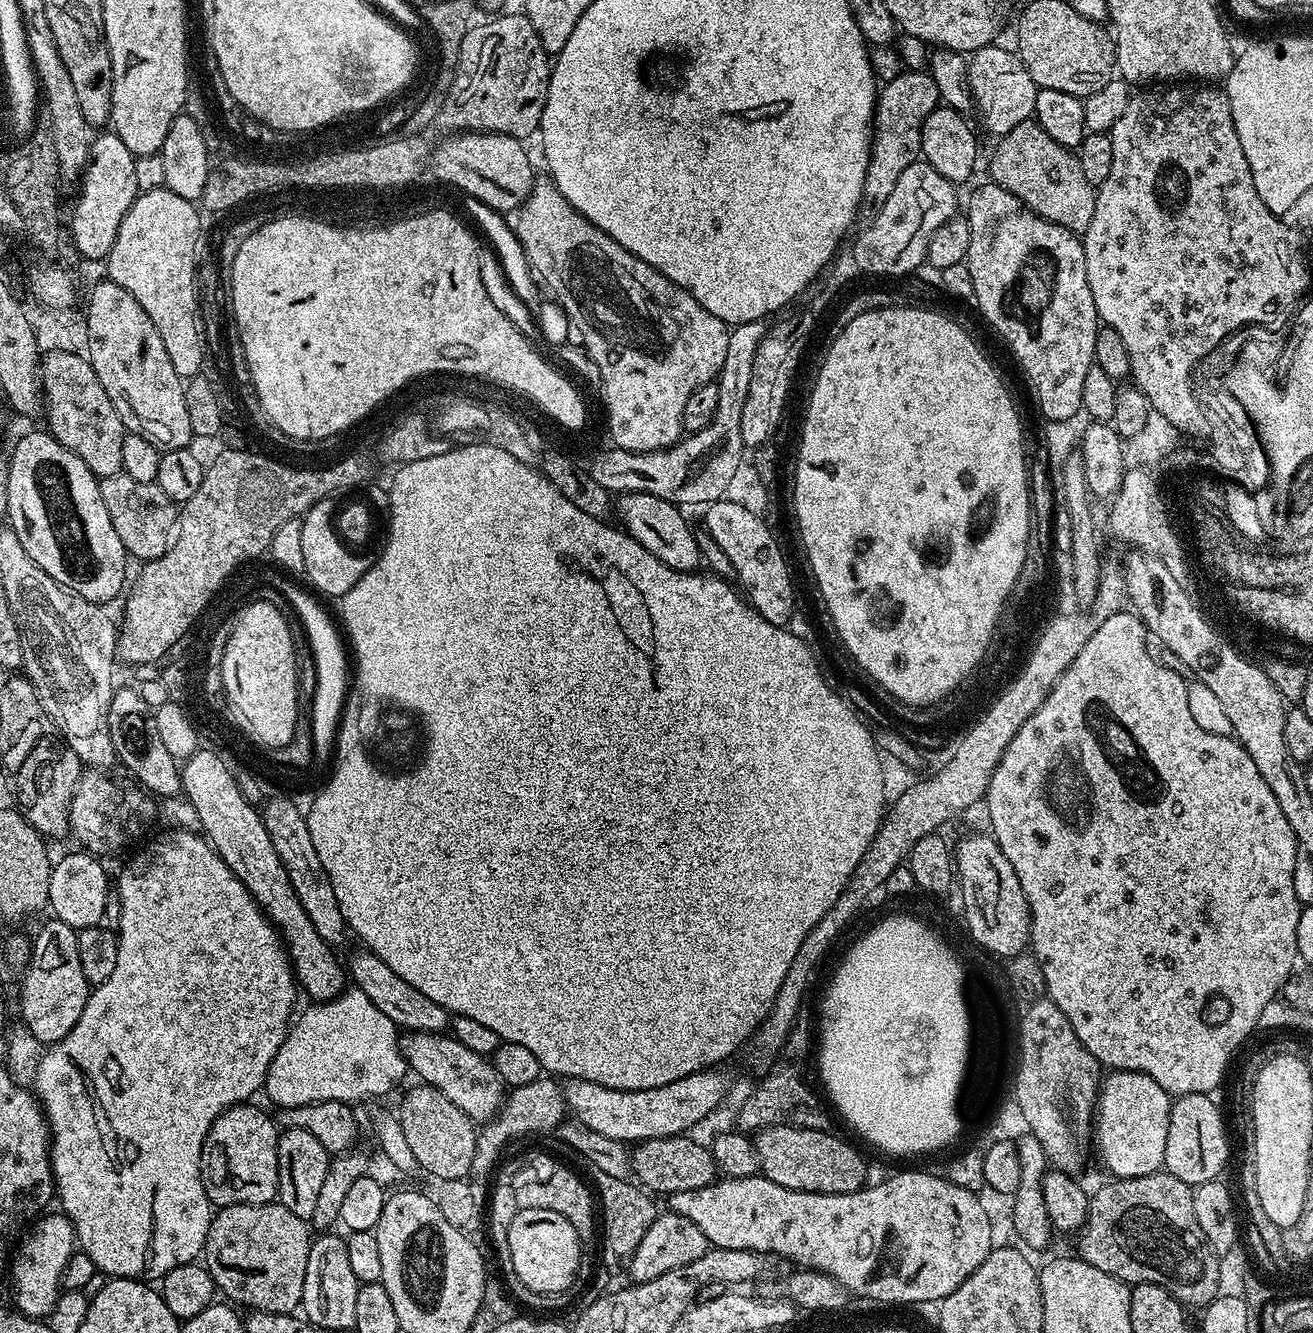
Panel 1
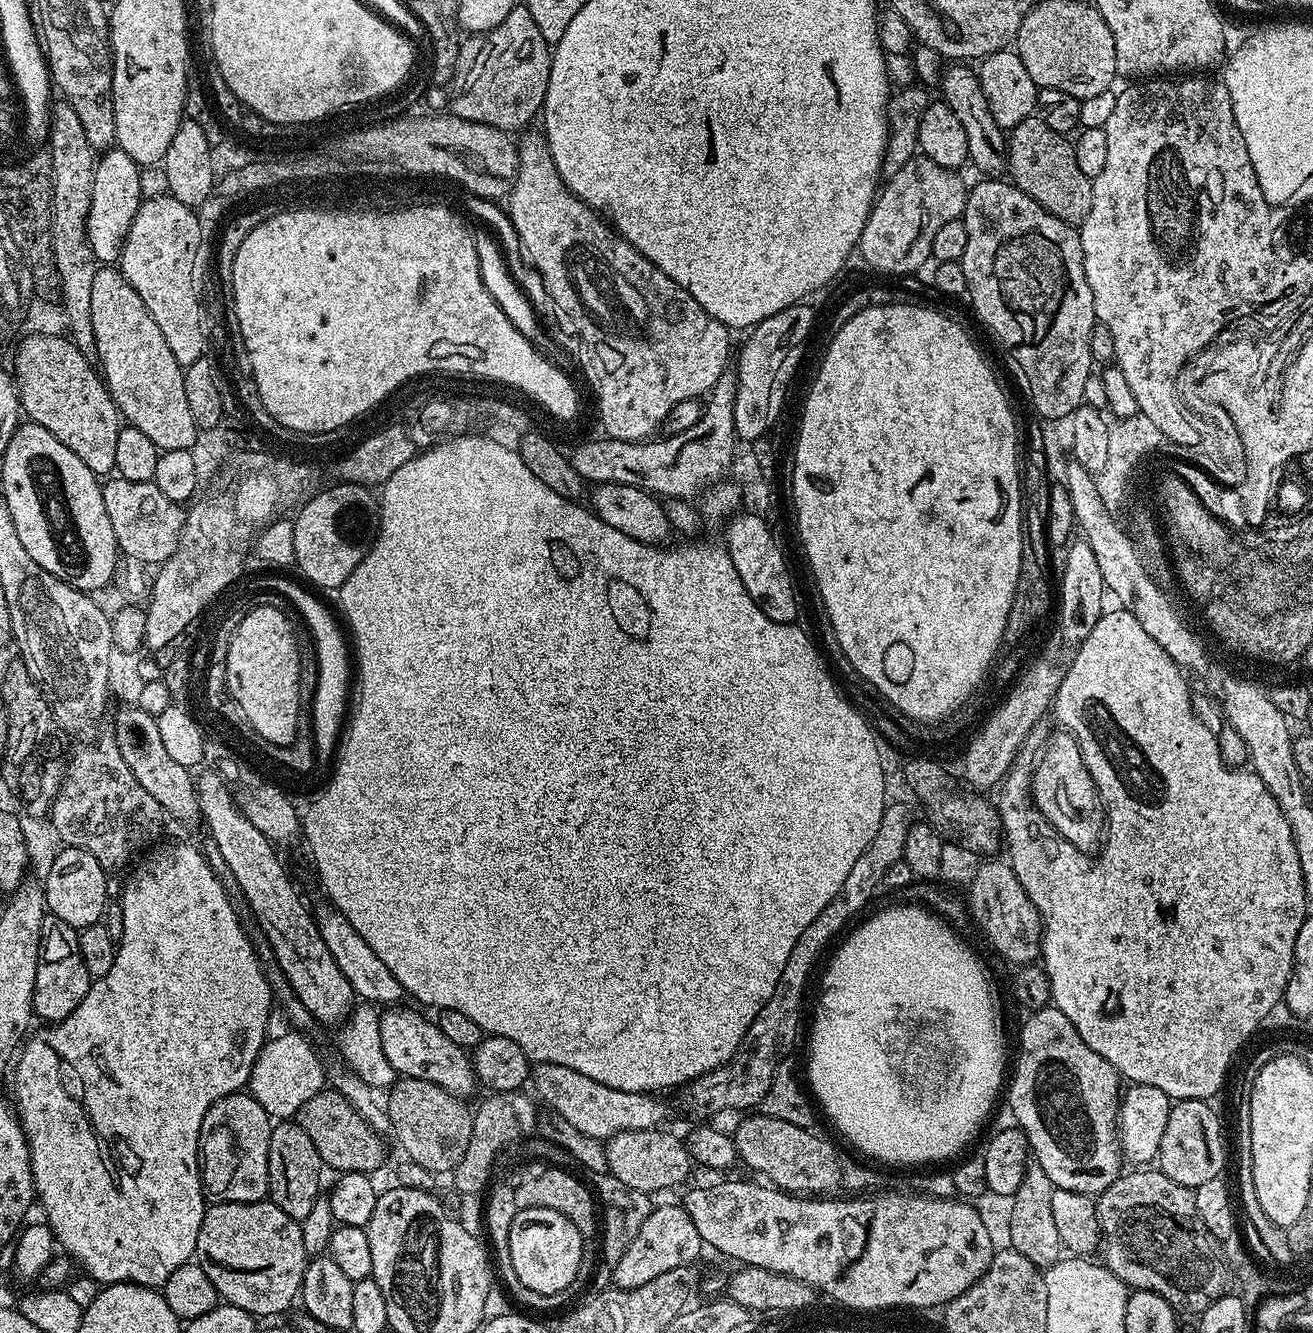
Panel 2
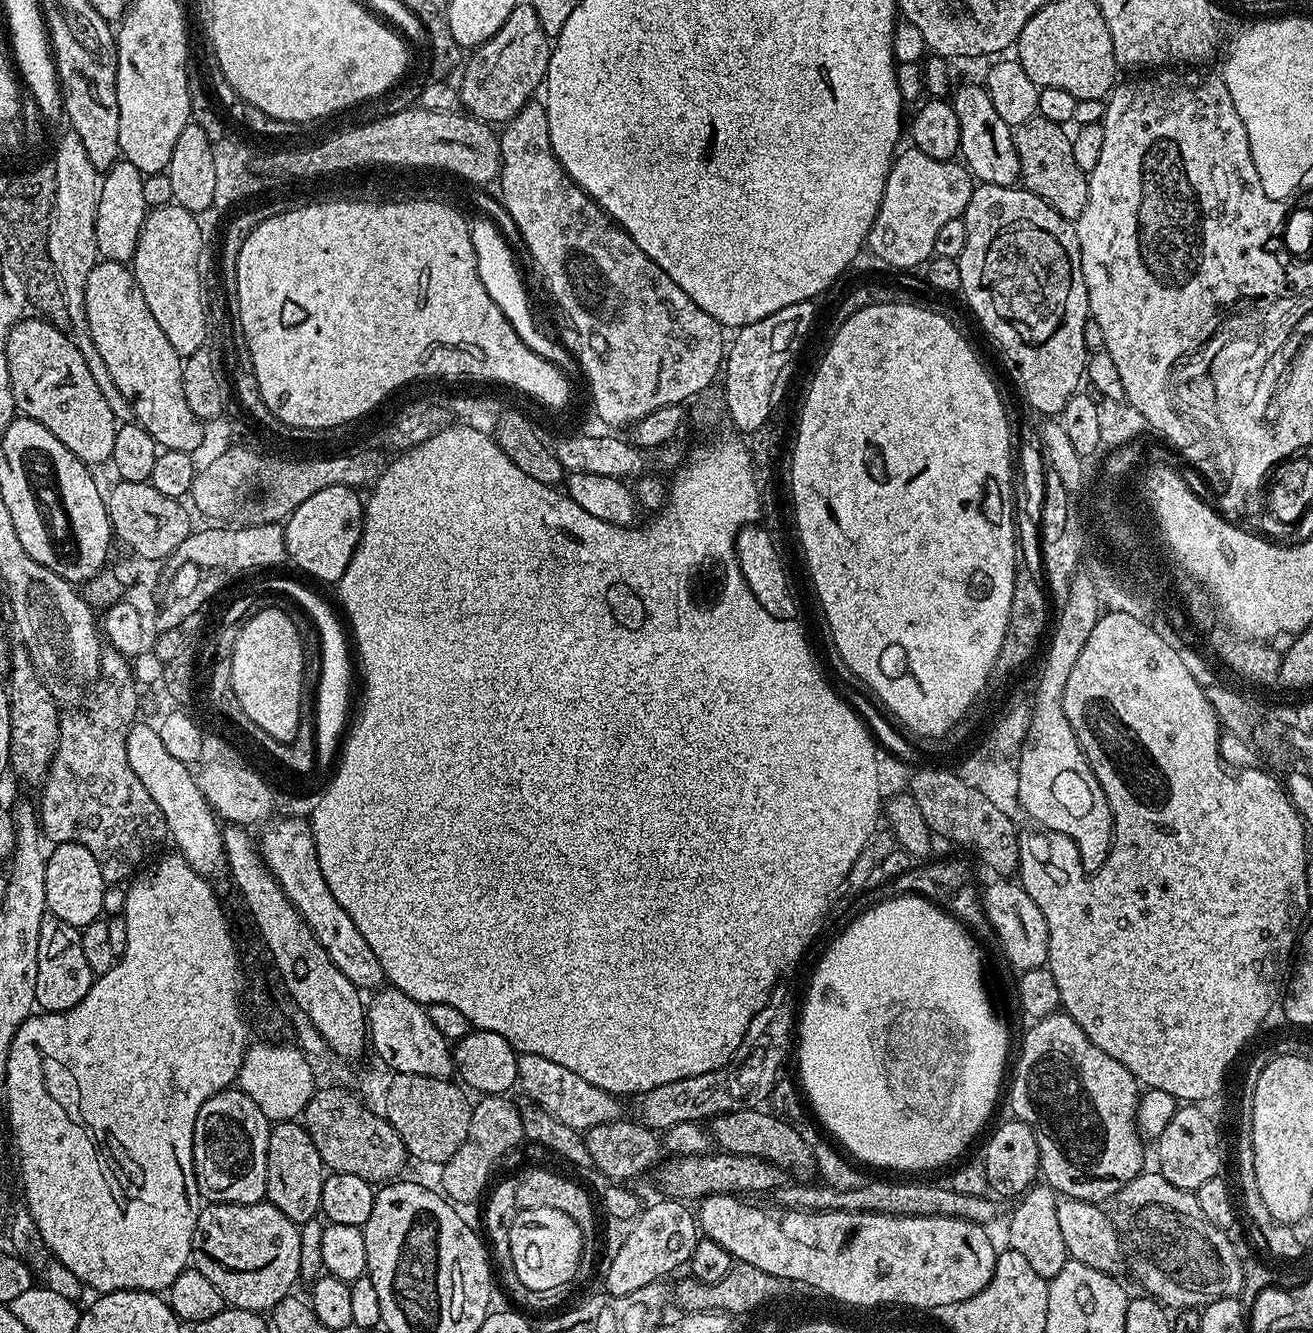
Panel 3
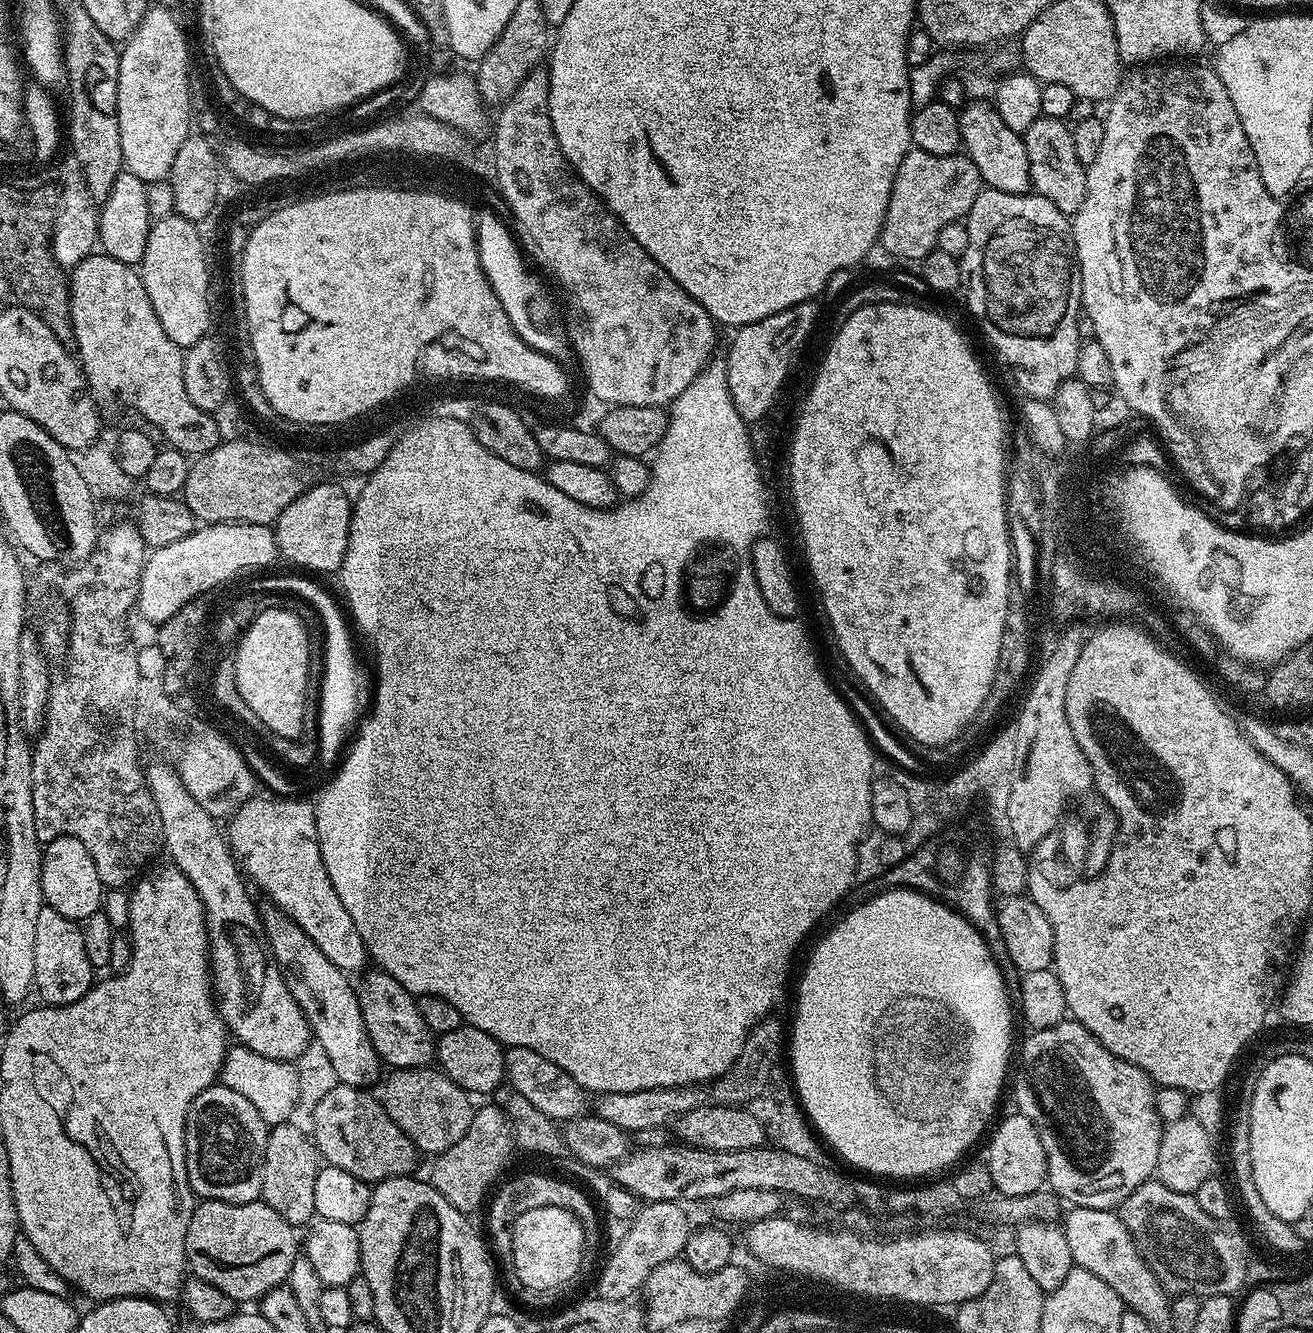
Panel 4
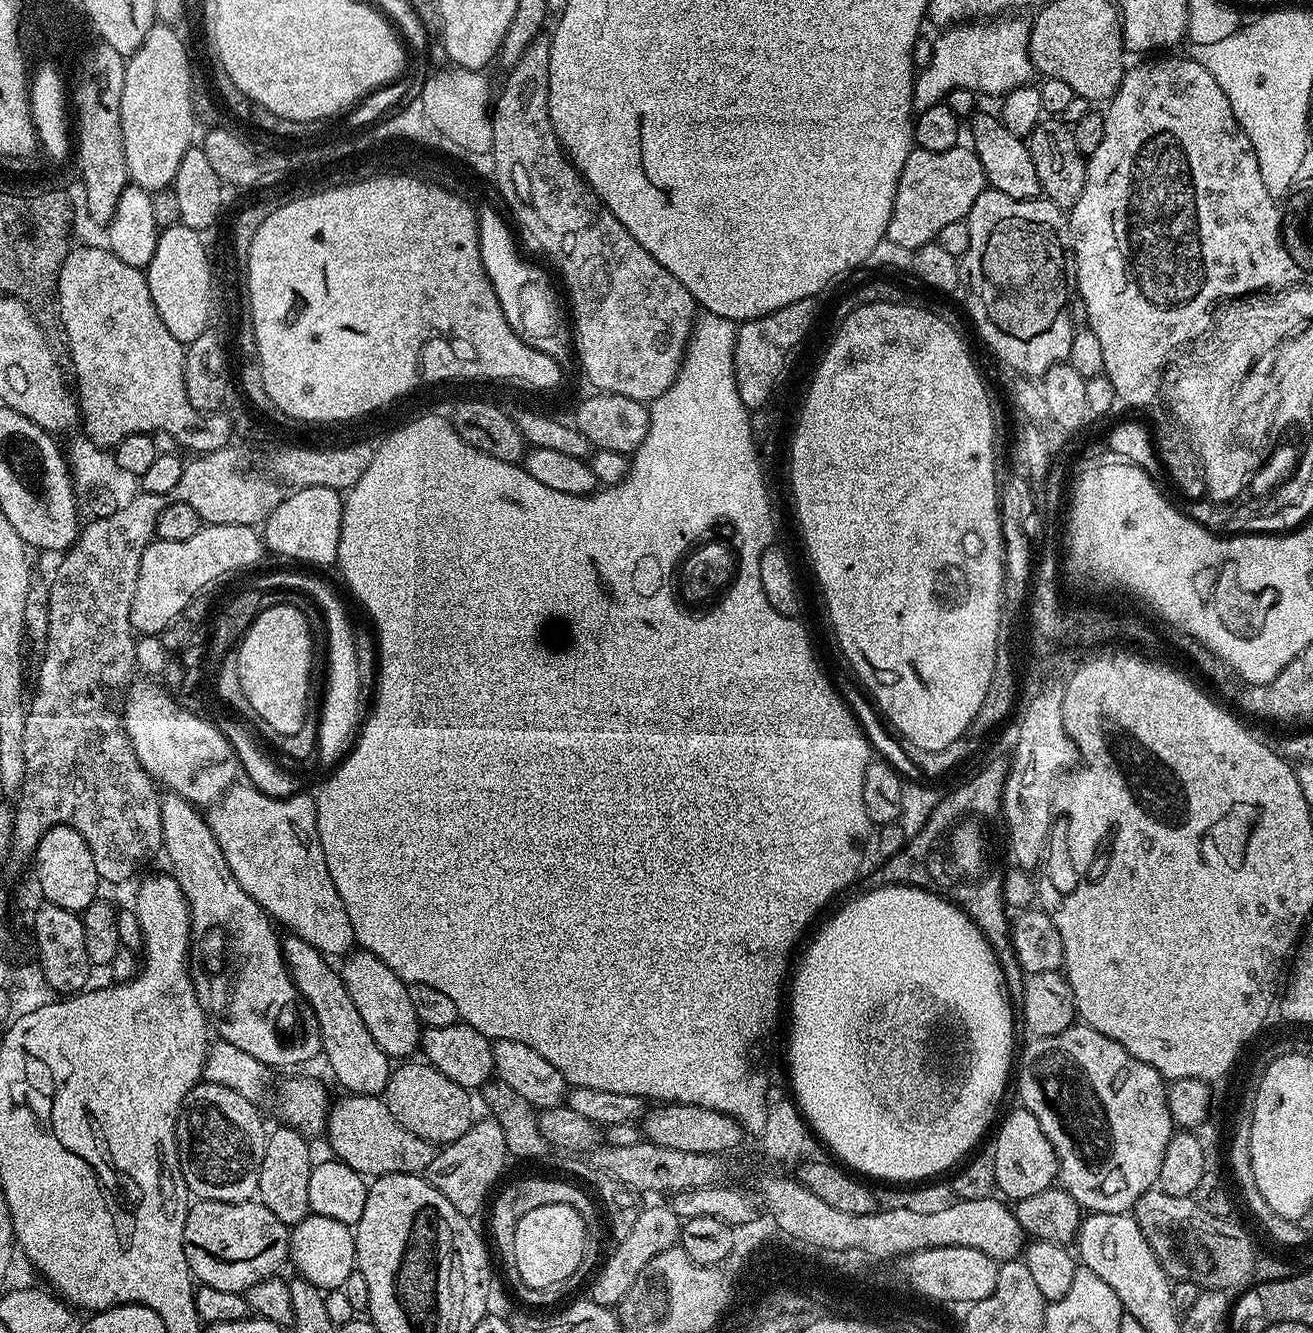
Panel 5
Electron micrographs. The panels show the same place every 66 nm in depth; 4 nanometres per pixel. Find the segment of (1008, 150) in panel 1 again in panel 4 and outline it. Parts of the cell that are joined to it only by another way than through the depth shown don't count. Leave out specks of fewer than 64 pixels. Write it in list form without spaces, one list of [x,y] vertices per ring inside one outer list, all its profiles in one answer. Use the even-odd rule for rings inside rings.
[[[1040,116],[1034,122],[1030,122],[1030,126],[1022,135],[1026,146],[1026,158],[1030,158],[1031,191],[1054,202],[1054,206],[1058,206],[1058,210],[1062,210],[1065,216],[1075,216],[1086,198],[1088,170],[1085,164],[1078,162],[1071,127],[1058,118]]]

